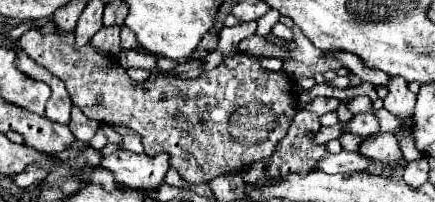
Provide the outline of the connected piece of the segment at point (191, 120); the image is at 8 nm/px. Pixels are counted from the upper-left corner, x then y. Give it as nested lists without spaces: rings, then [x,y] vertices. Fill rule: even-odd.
[[[32,28],[32,30],[28,30],[26,34],[22,34],[22,38],[18,40],[18,46],[20,46],[30,58],[34,58],[40,66],[44,66],[46,70],[50,70],[54,76],[58,76],[58,78],[66,84],[66,90],[68,90],[72,102],[74,102],[88,118],[98,120],[98,122],[114,122],[114,124],[122,124],[122,126],[132,128],[134,132],[138,132],[138,134],[142,136],[142,146],[144,146],[144,152],[146,152],[146,154],[156,156],[156,154],[160,154],[160,152],[166,152],[166,154],[169,155],[170,165],[190,184],[204,184],[210,182],[210,180],[214,180],[217,178],[217,170],[218,176],[228,174],[228,172],[230,172],[230,174],[239,174],[242,170],[246,170],[250,164],[256,162],[256,160],[266,158],[266,156],[272,156],[274,150],[276,150],[276,144],[286,136],[288,126],[290,126],[290,122],[292,122],[292,118],[294,118],[294,114],[296,114],[296,100],[294,100],[294,96],[292,96],[292,84],[290,84],[290,78],[288,78],[286,70],[270,72],[270,70],[266,70],[266,68],[260,66],[260,60],[258,60],[258,58],[248,56],[248,54],[242,54],[242,52],[224,58],[212,72],[202,74],[202,76],[192,78],[192,80],[180,80],[180,78],[170,78],[170,76],[162,76],[162,74],[152,74],[146,82],[134,82],[134,80],[126,74],[124,68],[120,68],[116,62],[108,64],[108,56],[96,52],[90,44],[86,44],[82,50],[76,50],[76,48],[74,48],[74,34],[48,34],[48,36],[42,36],[38,28]],[[276,124],[278,124],[278,130],[274,130],[274,134],[270,134],[270,138],[266,138],[268,132],[270,132]]]

